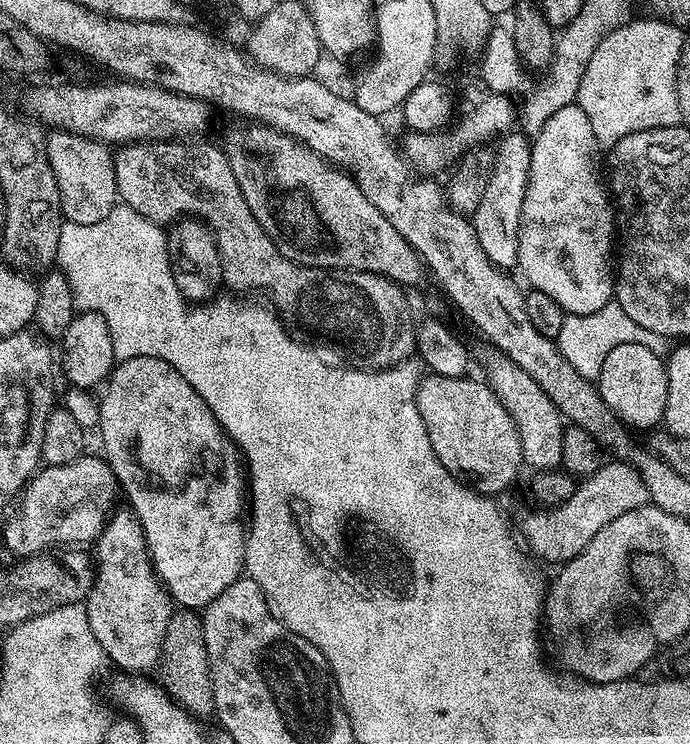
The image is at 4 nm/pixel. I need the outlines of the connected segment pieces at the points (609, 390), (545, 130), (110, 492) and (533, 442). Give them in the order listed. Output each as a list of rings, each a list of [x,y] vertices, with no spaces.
[[[637,344],[614,346],[614,350],[606,354],[606,362],[602,362],[598,387],[600,397],[613,416],[629,429],[652,430],[663,421],[668,393],[668,370],[661,353]]]
[[[577,103],[562,106],[558,114],[554,114],[542,126],[542,130],[531,141],[532,157],[530,158],[529,182],[522,202],[521,226],[518,234],[518,271],[529,280],[531,287],[542,294],[550,294],[558,306],[564,308],[565,313],[577,316],[578,314],[594,314],[594,310],[602,310],[602,306],[613,303],[614,300],[614,233],[616,232],[616,214],[614,201],[606,187],[605,177],[602,175],[602,149],[596,143],[594,130],[590,127],[590,118]]]
[[[85,454],[66,466],[41,467],[24,485],[18,496],[20,505],[4,528],[4,544],[18,556],[16,558],[37,557],[47,553],[47,548],[72,548],[75,544],[91,545],[99,536],[117,503],[115,500],[116,496],[118,500],[118,485],[107,460],[96,456]]]
[[[497,357],[488,364],[486,383],[495,396],[506,406],[510,418],[514,418],[514,426],[518,430],[518,438],[522,442],[522,458],[533,473],[554,472],[562,465],[562,438],[566,421],[560,411],[546,398],[542,386],[522,370],[514,362],[504,357]]]

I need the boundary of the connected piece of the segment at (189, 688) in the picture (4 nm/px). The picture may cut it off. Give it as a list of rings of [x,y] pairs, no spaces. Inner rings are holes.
[[[173,611],[170,622],[166,626],[166,638],[162,638],[159,672],[158,683],[176,708],[183,710],[192,718],[211,717],[215,713],[212,679],[206,658],[204,621],[193,611]]]

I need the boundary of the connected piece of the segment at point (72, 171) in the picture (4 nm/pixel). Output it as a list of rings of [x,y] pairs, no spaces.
[[[52,130],[46,136],[48,142],[48,161],[54,170],[54,178],[60,191],[60,211],[63,219],[69,224],[93,224],[102,222],[112,208],[117,207],[116,175],[114,174],[114,152],[109,145],[91,140],[88,136],[79,136],[74,132]]]

